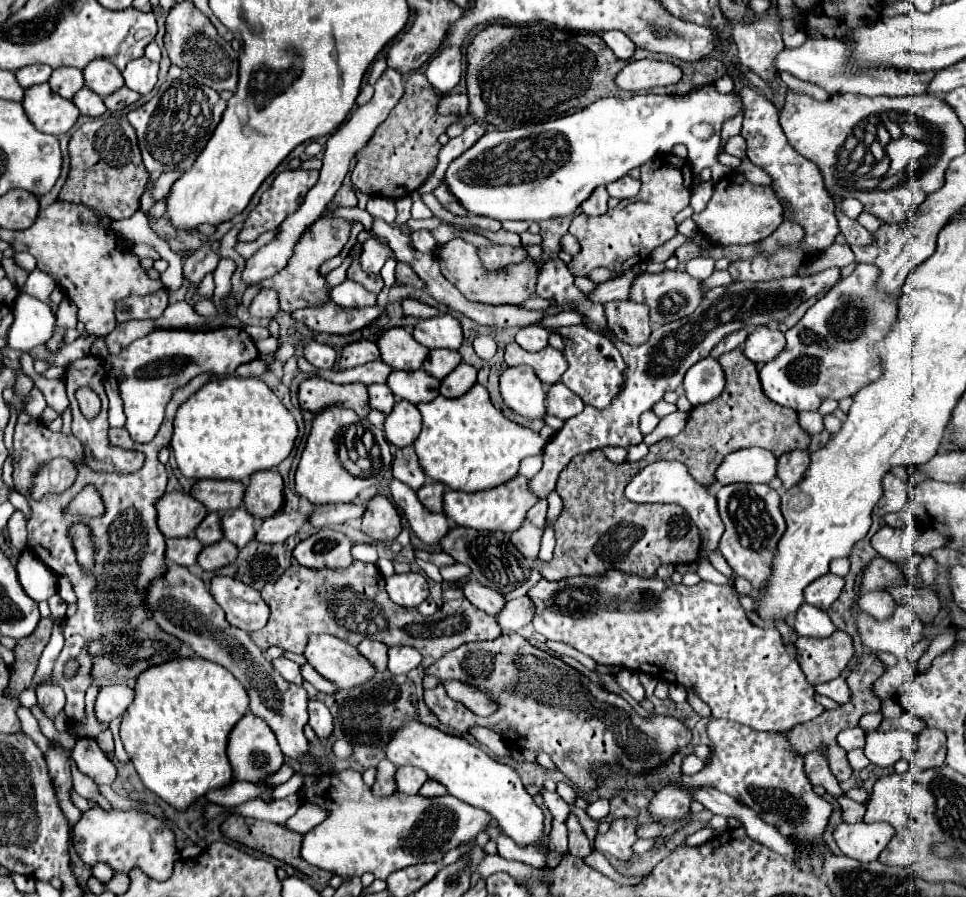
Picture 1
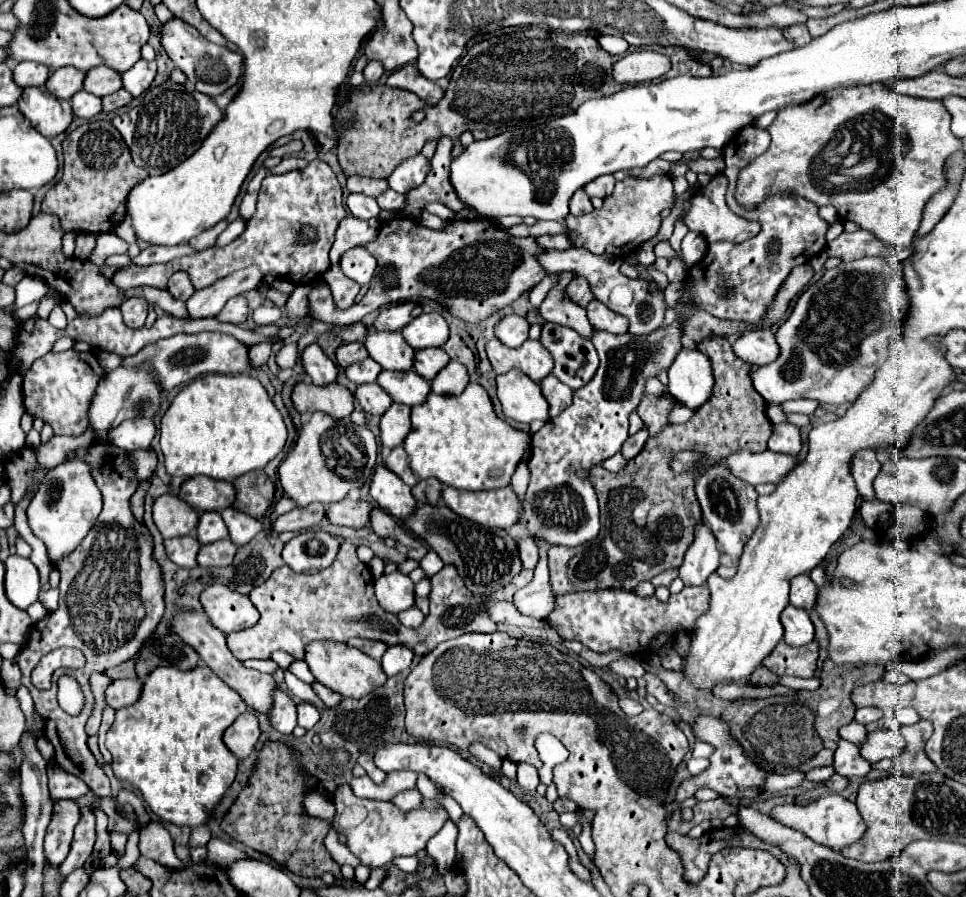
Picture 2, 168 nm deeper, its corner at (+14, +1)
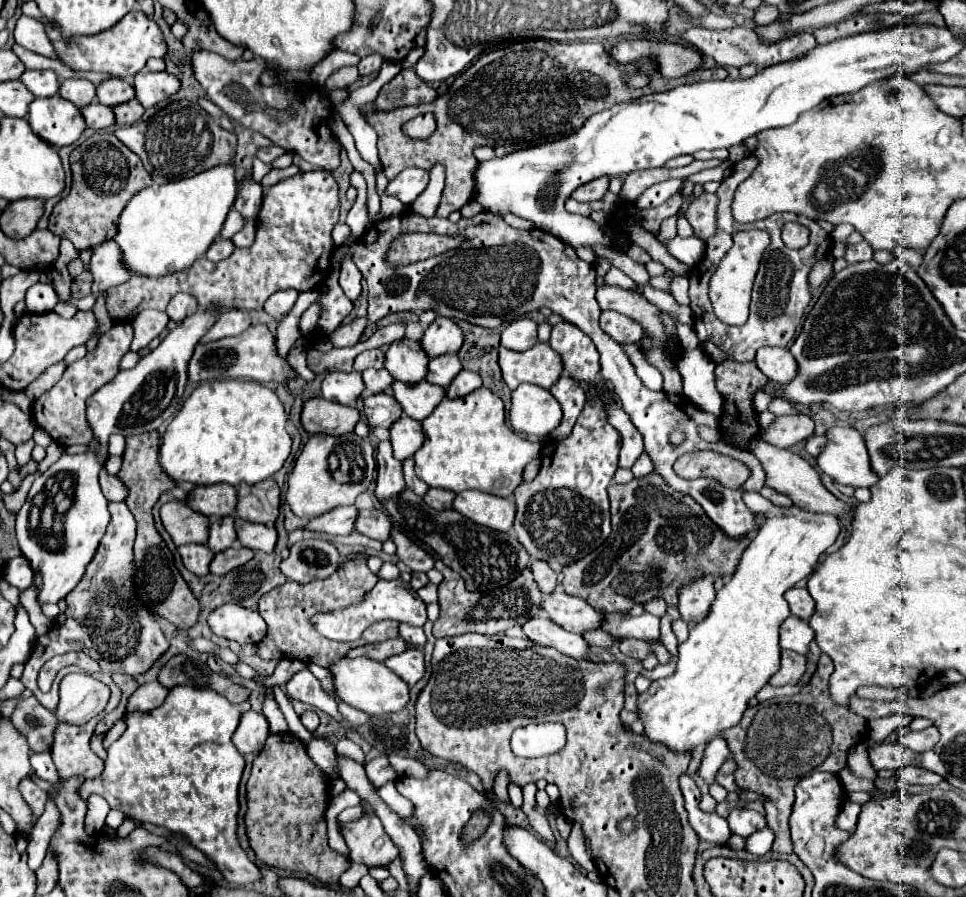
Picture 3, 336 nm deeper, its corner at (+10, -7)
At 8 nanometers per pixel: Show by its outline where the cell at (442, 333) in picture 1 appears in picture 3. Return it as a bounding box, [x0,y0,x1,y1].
[422,316,464,358]

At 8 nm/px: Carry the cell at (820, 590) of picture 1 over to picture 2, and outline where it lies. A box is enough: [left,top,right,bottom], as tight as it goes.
[790,574,818,610]

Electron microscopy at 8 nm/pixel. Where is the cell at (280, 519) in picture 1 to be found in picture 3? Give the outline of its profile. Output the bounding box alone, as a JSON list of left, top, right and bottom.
[308,506,358,534]

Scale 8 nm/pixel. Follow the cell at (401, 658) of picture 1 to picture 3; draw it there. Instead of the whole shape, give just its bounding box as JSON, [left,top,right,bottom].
[384,648,426,686]

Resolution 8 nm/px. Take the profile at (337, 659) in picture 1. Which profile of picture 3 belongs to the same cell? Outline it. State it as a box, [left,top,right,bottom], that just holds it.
[330,658,410,716]

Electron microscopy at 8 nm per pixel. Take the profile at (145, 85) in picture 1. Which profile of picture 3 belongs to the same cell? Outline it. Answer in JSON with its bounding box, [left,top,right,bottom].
[134,72,180,108]

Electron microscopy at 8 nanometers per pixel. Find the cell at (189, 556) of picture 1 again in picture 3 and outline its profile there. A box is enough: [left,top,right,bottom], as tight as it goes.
[178,544,214,576]

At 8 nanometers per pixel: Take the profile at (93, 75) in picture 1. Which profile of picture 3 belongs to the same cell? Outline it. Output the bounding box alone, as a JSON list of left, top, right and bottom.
[96,78,134,106]

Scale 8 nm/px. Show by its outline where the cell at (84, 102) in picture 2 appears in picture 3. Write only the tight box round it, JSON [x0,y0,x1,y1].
[80,100,116,130]

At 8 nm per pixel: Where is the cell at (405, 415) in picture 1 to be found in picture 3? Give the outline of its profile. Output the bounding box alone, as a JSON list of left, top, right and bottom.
[390,416,424,460]

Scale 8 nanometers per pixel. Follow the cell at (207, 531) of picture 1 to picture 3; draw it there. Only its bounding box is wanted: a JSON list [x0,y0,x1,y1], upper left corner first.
[208,514,238,552]

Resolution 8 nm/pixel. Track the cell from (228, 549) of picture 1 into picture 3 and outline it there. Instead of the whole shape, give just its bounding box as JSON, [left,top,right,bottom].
[210,544,254,576]

